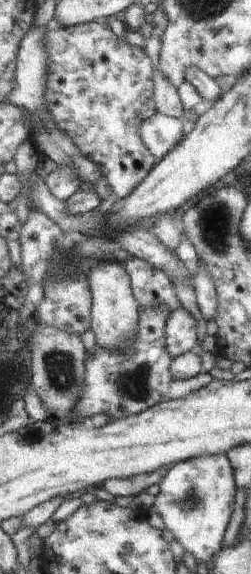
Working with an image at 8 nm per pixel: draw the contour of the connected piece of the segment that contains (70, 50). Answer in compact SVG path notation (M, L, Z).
M93 21L75 27L51 29L49 33L43 37L41 43L43 43L43 49L47 51L47 67L49 67L49 73L47 73L47 81L45 81L45 111L49 113L51 123L55 123L55 125L59 127L59 131L65 133L67 139L71 139L73 145L77 145L79 151L101 169L102 175L105 177L110 190L118 199L129 197L129 195L133 193L133 189L135 189L137 185L141 185L141 183L149 177L149 173L153 171L155 165L159 162L153 156L153 153L145 146L143 139L141 139L141 125L143 125L147 119L153 117L155 113L158 113L154 97L154 65L151 57L143 51L143 47L130 45L130 43L123 41L121 37L115 35L114 30L107 26L107 21Z

